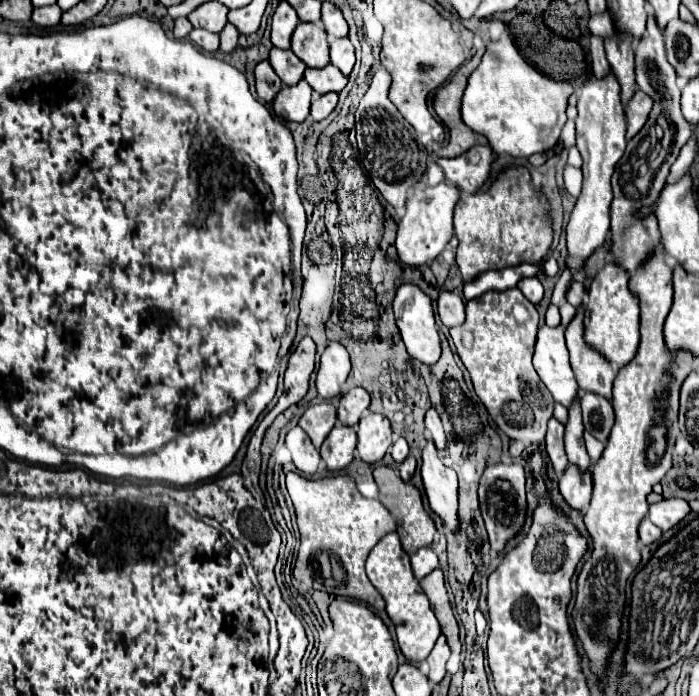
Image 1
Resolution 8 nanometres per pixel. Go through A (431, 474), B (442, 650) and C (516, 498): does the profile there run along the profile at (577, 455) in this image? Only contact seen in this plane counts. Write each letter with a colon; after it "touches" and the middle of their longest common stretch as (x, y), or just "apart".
A: apart
B: apart
C: apart

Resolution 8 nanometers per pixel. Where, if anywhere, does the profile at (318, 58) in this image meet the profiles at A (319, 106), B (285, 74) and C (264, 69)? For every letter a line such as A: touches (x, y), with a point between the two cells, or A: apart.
A: apart
B: touches (299, 57)
C: apart

